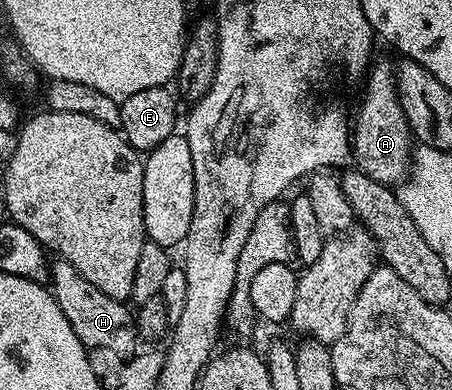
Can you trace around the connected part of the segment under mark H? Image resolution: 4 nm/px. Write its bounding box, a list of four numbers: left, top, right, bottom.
[50,259,138,358]

